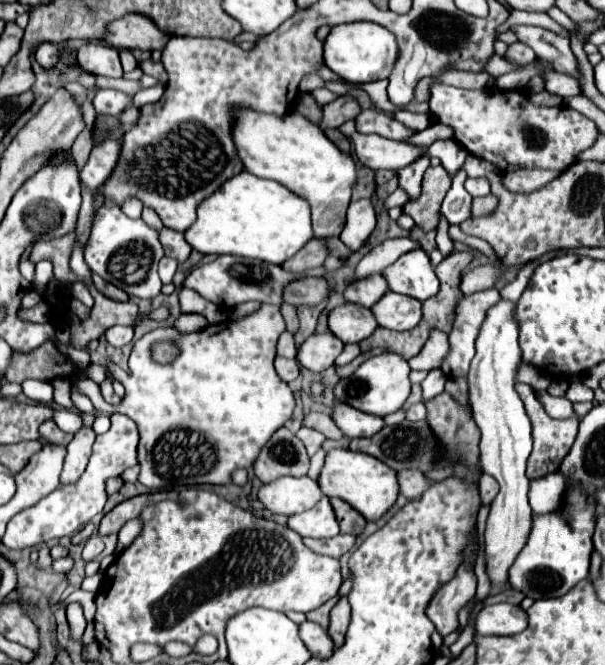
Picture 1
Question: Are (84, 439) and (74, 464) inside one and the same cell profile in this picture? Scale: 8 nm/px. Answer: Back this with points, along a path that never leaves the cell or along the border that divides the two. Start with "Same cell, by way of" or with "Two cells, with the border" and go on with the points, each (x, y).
Same cell, by way of (77, 452)

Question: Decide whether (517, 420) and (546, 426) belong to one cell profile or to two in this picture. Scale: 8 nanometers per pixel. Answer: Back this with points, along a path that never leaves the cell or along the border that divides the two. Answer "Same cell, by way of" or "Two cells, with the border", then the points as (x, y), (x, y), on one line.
Two cells, with the border (516, 383), (515, 390), (523, 401), (525, 412), (532, 426), (532, 452), (526, 463), (526, 475), (530, 481)

